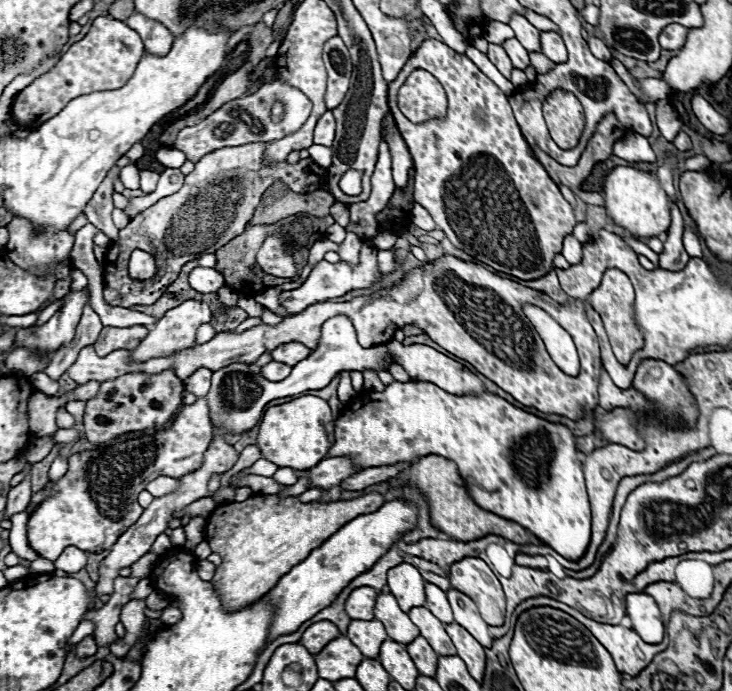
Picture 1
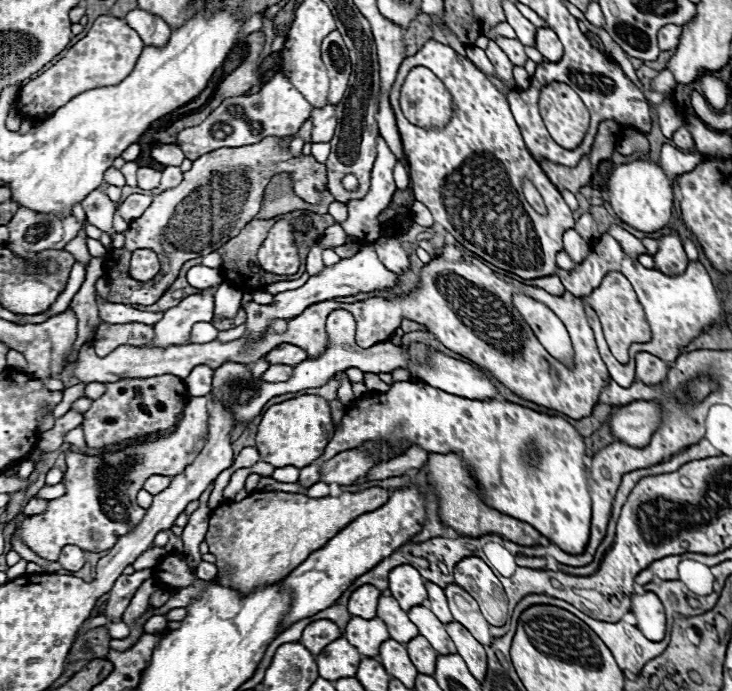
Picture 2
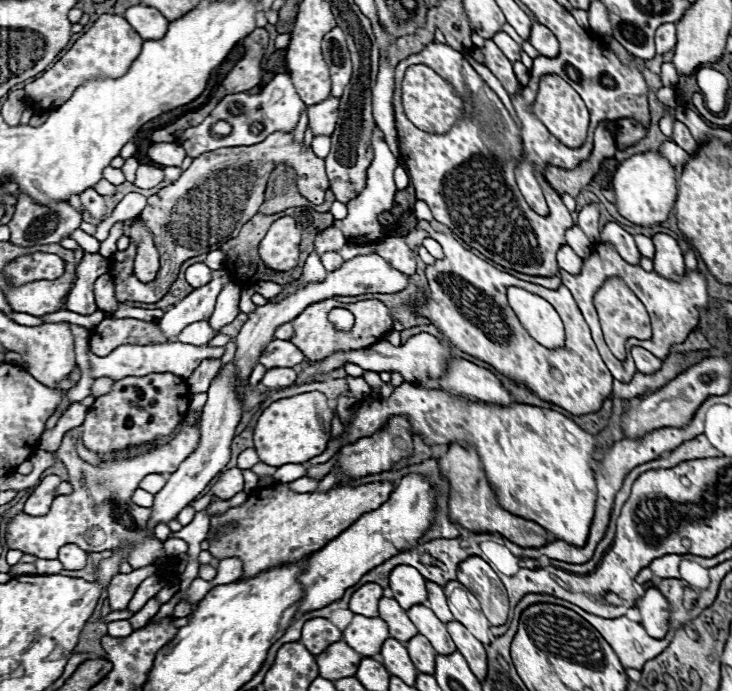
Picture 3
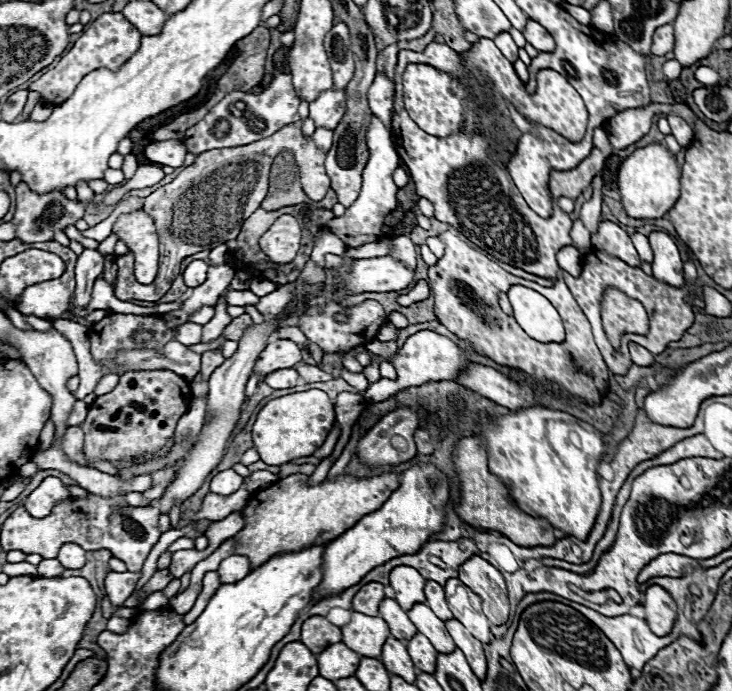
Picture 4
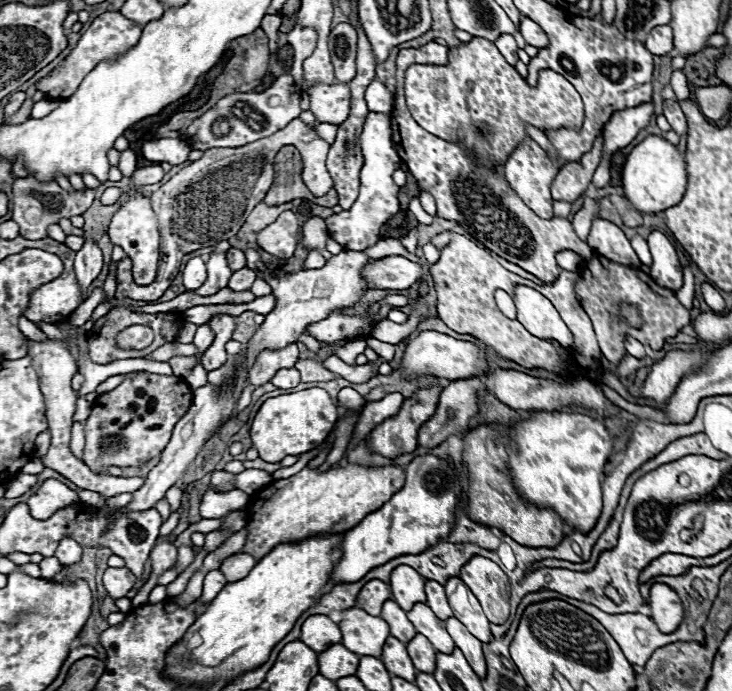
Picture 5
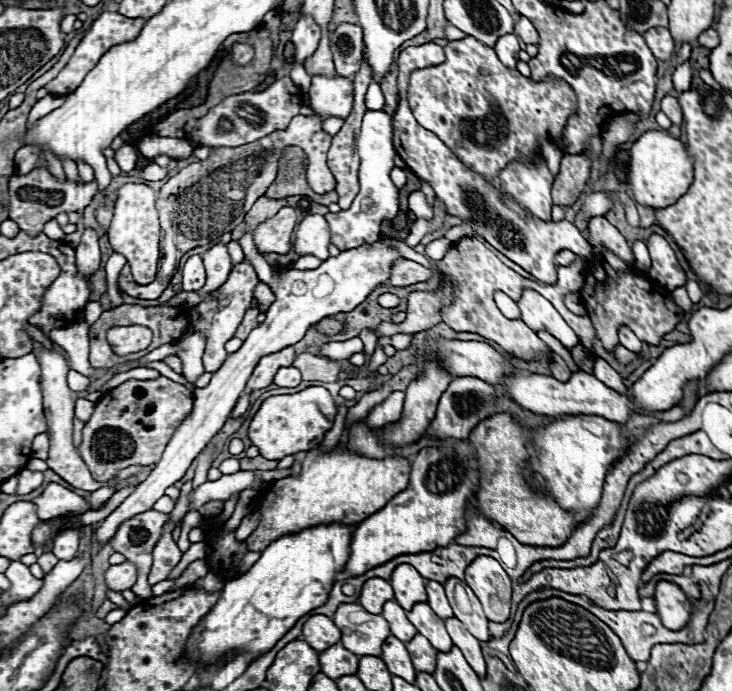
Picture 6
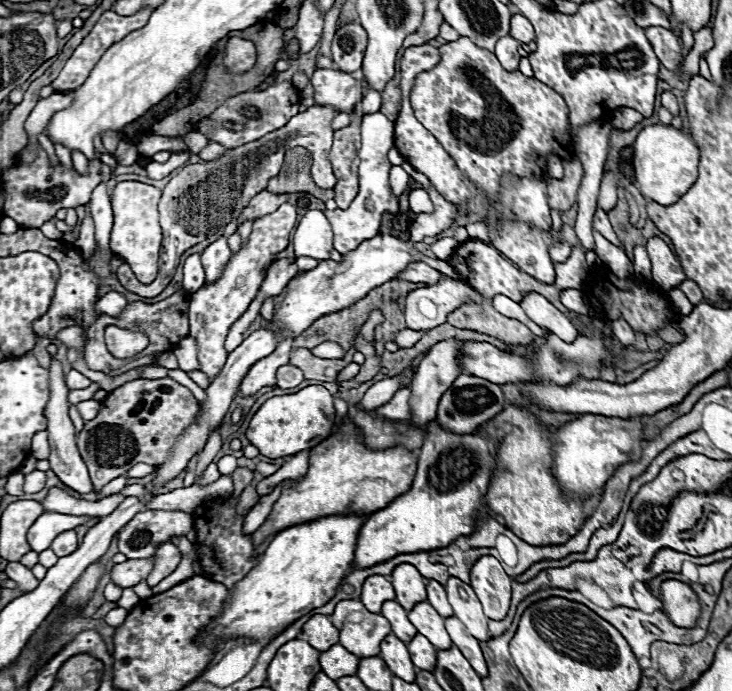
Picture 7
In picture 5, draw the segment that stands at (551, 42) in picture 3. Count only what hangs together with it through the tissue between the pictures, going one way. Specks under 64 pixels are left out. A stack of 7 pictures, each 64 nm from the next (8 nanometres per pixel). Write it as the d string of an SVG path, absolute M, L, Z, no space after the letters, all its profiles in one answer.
M522 18L522 22L520 22L520 32L522 32L524 40L526 40L530 46L546 48L548 36L546 36L546 34L542 32L542 28L538 28L538 24L534 24L530 18Z

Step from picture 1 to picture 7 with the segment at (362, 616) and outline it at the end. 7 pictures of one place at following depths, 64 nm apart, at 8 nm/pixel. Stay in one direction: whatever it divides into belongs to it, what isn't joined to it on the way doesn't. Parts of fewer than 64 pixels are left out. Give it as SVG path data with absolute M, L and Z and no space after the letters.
M378 574L370 576L364 582L360 600L370 612L380 612L380 608L386 600L394 600L394 588L384 576L378 576Z

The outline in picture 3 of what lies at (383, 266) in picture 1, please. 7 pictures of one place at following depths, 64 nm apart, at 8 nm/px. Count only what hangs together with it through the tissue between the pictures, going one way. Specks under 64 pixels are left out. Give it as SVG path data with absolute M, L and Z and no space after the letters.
M392 236L392 238L376 242L376 254L382 256L392 268L406 272L408 276L416 272L416 262L414 262L412 250L408 248L408 244L404 244L404 238L400 238L400 236Z

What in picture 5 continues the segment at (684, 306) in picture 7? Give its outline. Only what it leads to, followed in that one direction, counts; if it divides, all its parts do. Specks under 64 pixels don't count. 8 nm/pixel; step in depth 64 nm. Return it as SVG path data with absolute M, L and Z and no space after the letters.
M690 266L684 268L684 286L676 292L678 300L690 310L692 308L692 300L694 300L694 272Z

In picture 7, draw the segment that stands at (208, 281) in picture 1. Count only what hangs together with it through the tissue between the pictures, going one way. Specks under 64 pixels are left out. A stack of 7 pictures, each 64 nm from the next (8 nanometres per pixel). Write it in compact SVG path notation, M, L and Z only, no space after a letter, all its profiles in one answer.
M192 254L184 262L184 290L196 292L204 286L204 268L200 264L200 254Z

